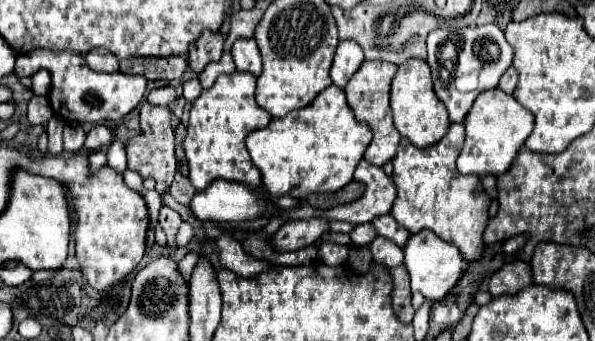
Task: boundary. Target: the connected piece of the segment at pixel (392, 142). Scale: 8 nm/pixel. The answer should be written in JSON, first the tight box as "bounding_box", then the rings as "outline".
{"bounding_box":[344,61,400,167],"outline":[[[364,61],[360,65],[360,69],[352,75],[352,79],[348,81],[348,85],[344,87],[348,105],[354,111],[356,119],[368,123],[370,129],[372,129],[372,133],[374,133],[372,143],[368,145],[368,149],[364,153],[364,159],[368,163],[372,163],[372,165],[378,165],[378,167],[382,167],[384,163],[392,161],[394,155],[396,155],[396,149],[400,145],[400,133],[396,131],[396,127],[392,123],[392,111],[390,111],[390,103],[388,103],[390,81],[392,81],[396,69],[398,69],[396,65],[386,63],[386,61]]]}

